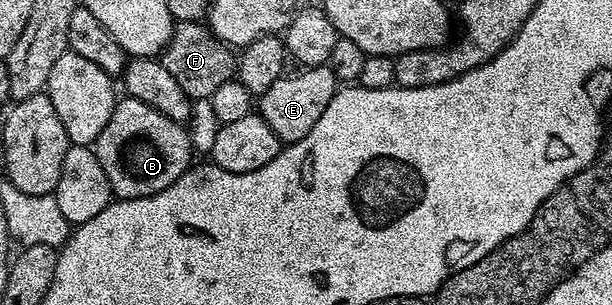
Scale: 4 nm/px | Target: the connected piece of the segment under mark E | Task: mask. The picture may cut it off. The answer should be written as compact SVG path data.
M330 66L309 67L300 72L300 75L287 73L283 78L273 81L273 85L269 85L257 103L258 114L263 116L267 128L283 145L301 141L301 137L305 137L305 133L317 125L317 117L325 113L325 105L329 105L337 90L337 80Z

